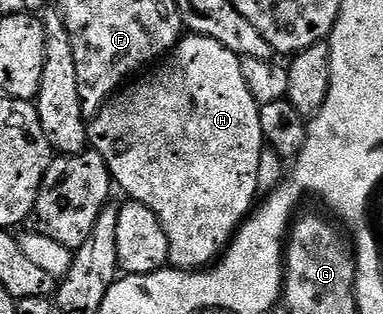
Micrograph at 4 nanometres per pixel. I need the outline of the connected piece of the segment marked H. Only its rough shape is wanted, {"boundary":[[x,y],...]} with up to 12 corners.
{"boundary":[[187,34],[90,117],[170,267],[223,255],[260,195],[240,57]]}

